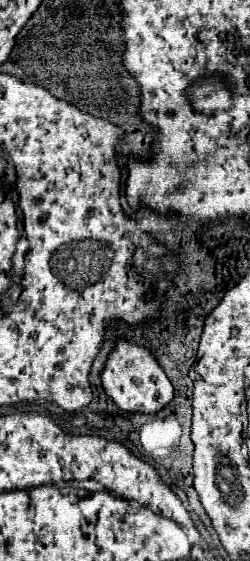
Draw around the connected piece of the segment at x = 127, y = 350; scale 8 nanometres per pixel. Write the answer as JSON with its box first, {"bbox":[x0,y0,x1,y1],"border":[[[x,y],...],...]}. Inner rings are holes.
{"bbox":[102,339,174,413],"border":[[[118,339],[114,351],[106,361],[106,367],[102,371],[102,385],[106,395],[114,399],[114,403],[122,411],[130,413],[158,413],[174,399],[174,387],[168,381],[164,369],[158,365],[156,357],[148,349],[124,339]]]}

